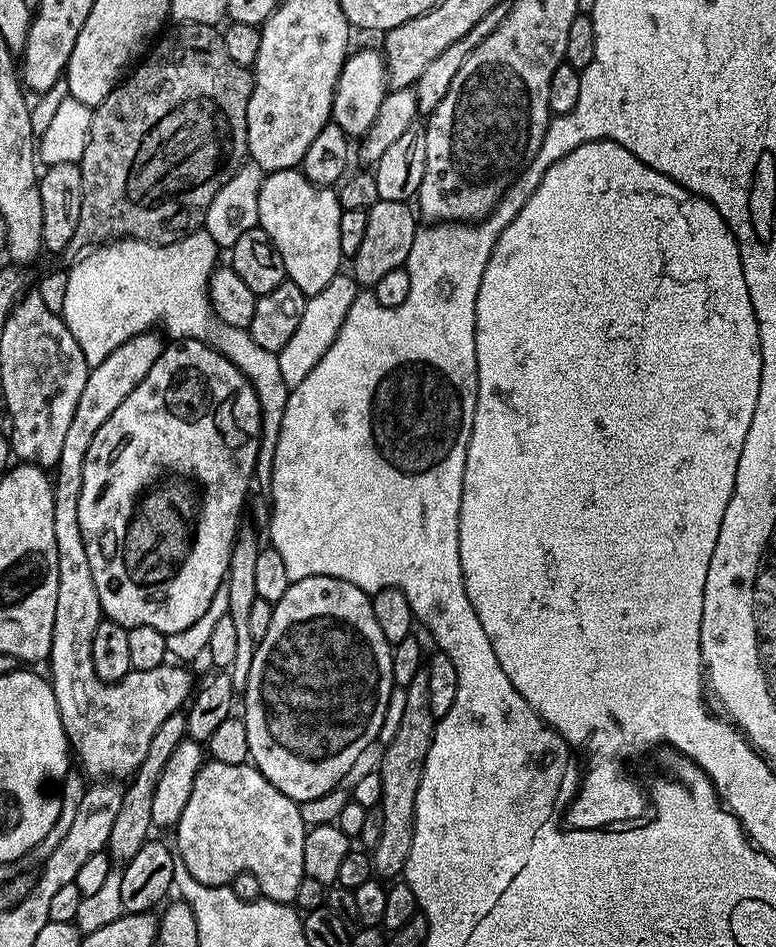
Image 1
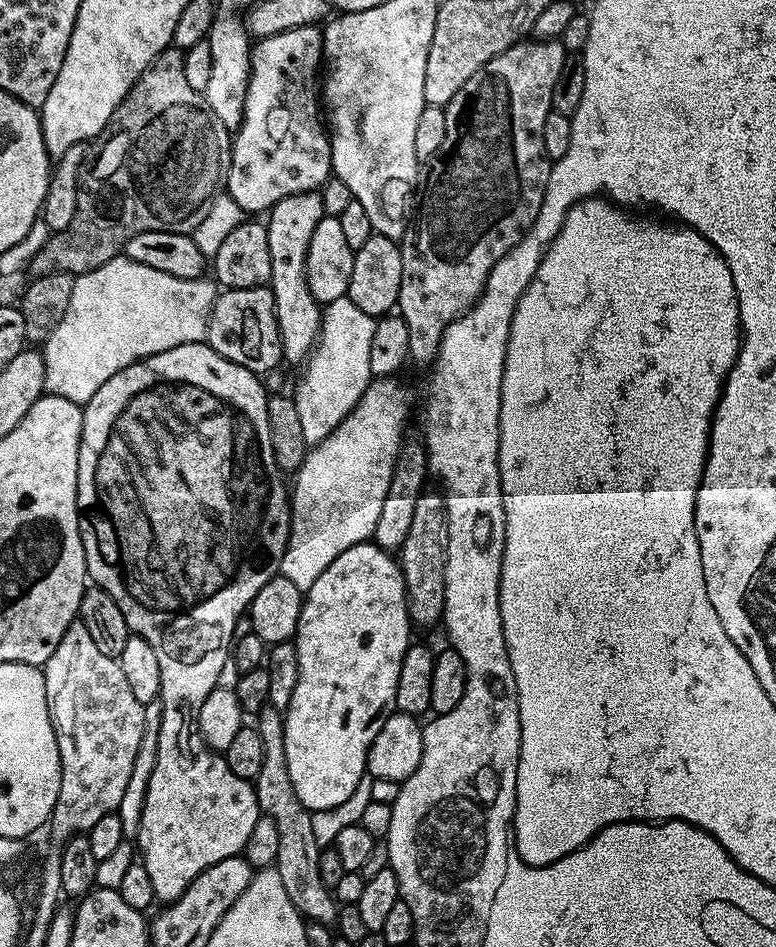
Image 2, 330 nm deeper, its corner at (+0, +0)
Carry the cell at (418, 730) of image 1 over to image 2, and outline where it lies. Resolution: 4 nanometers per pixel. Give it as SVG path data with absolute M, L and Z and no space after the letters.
M421 491L414 506L414 518L410 522L410 530L406 534L406 542L402 542L398 553L400 572L404 575L404 589L408 603L408 617L412 619L417 629L432 628L441 623L444 618L444 603L446 602L446 554L448 553L448 523L444 512L444 497L439 491Z

